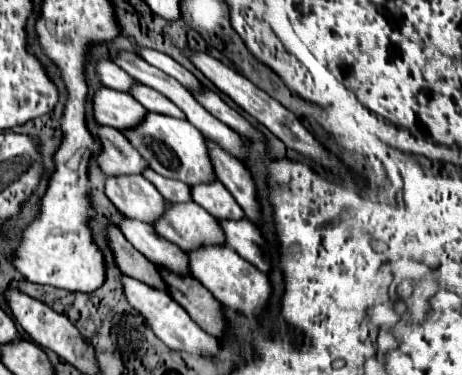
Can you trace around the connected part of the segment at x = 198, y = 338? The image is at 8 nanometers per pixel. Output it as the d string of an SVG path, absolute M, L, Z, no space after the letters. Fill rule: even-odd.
M125 274L119 276L119 282L123 286L127 302L145 318L145 322L151 326L153 334L163 344L167 344L173 350L185 350L185 352L193 352L193 354L215 354L219 350L217 338L213 338L211 334L207 334L205 330L201 330L191 320L191 316L167 292L157 290L157 288L153 288L153 286L141 282L141 280L135 280L131 276L125 276Z

